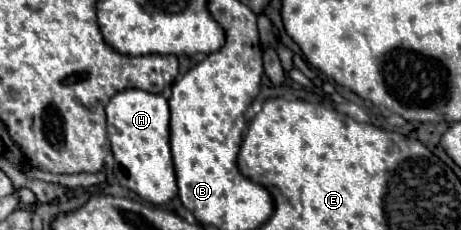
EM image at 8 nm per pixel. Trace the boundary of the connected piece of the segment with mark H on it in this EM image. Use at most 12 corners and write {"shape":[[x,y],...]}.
{"shape":[[117,92],[107,134],[121,186],[151,204],[177,196],[169,104]]}

